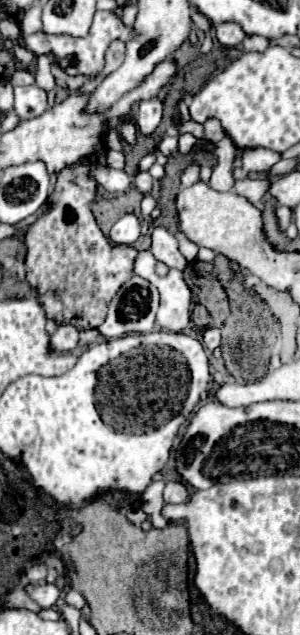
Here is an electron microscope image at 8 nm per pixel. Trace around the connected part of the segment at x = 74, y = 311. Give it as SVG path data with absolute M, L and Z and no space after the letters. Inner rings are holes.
M76 164L72 168L66 168L58 174L58 182L54 188L54 194L50 200L54 202L52 210L44 214L38 222L34 222L28 232L24 234L26 244L26 278L30 286L34 288L36 298L44 306L48 318L54 318L58 324L78 322L76 326L80 330L84 328L98 328L106 318L106 308L112 296L118 292L118 288L132 276L132 260L136 256L136 250L132 246L120 246L112 244L102 230L98 228L92 212L90 202L96 196L96 182L88 178L88 164ZM66 220L70 220L66 230Z

